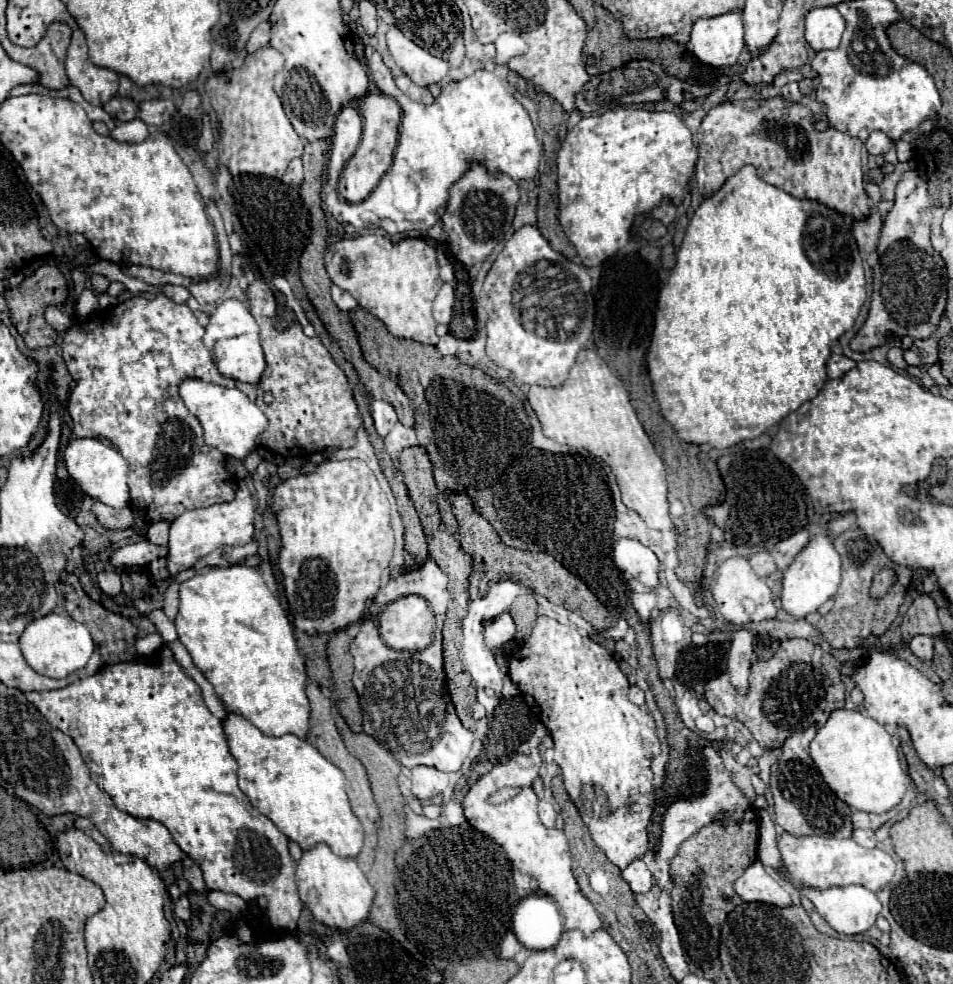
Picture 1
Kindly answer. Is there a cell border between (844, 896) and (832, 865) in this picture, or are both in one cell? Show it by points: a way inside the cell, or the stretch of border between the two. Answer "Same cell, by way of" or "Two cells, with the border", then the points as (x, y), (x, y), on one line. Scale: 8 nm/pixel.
Two cells, with the border (798, 888), (800, 886), (816, 888), (844, 887), (857, 884), (862, 885), (863, 887), (866, 887), (867, 889), (870, 889), (874, 892)

